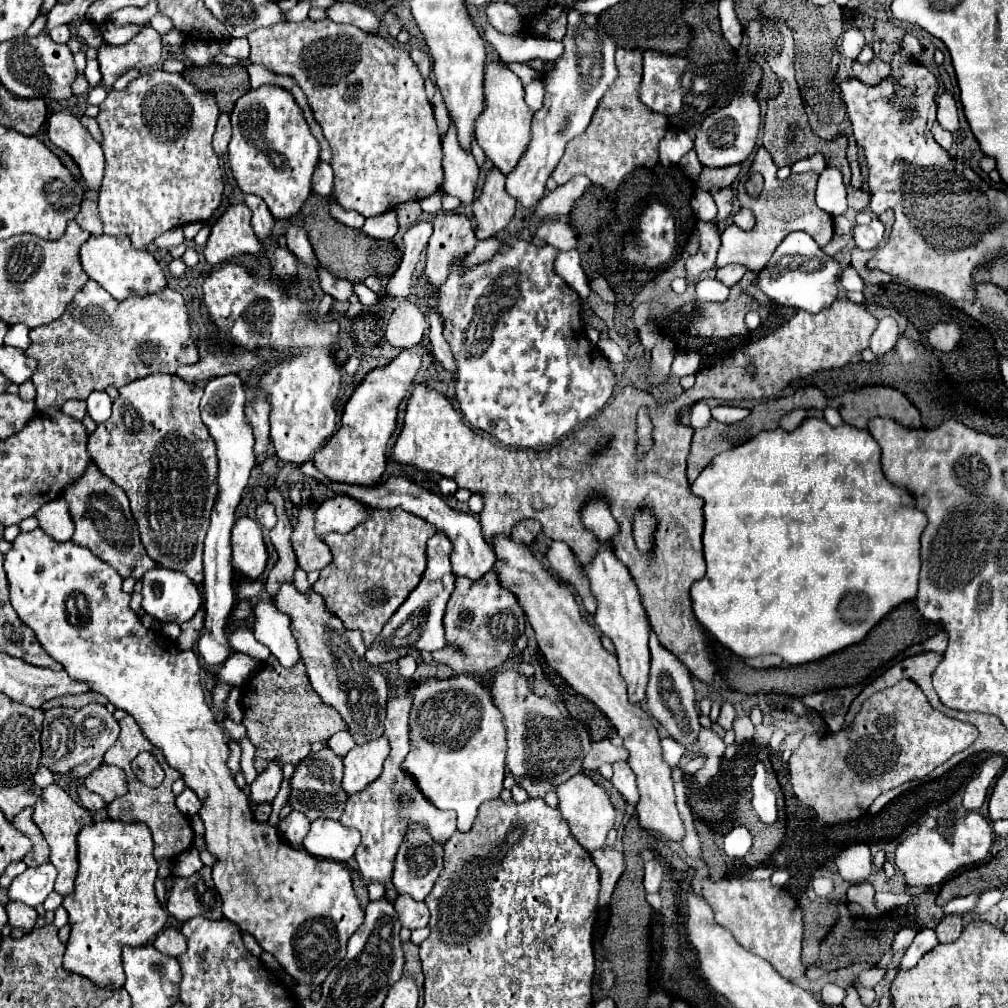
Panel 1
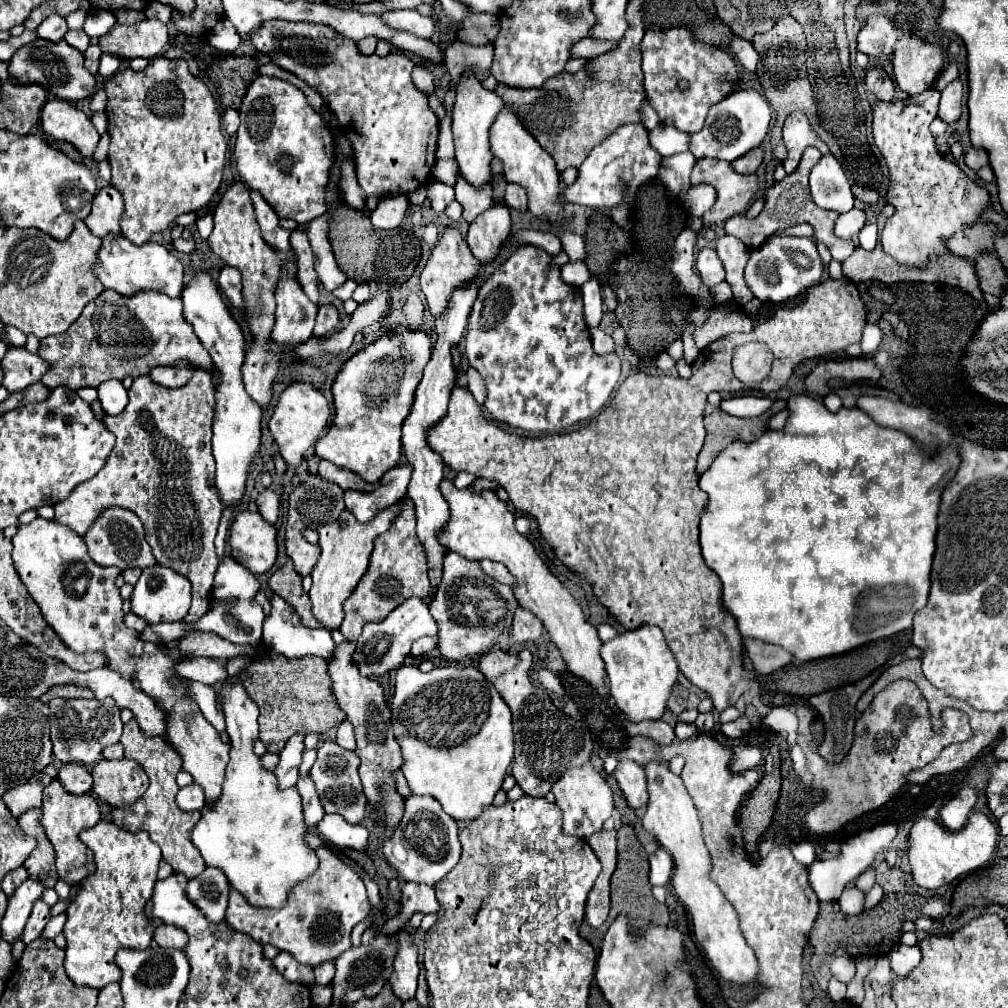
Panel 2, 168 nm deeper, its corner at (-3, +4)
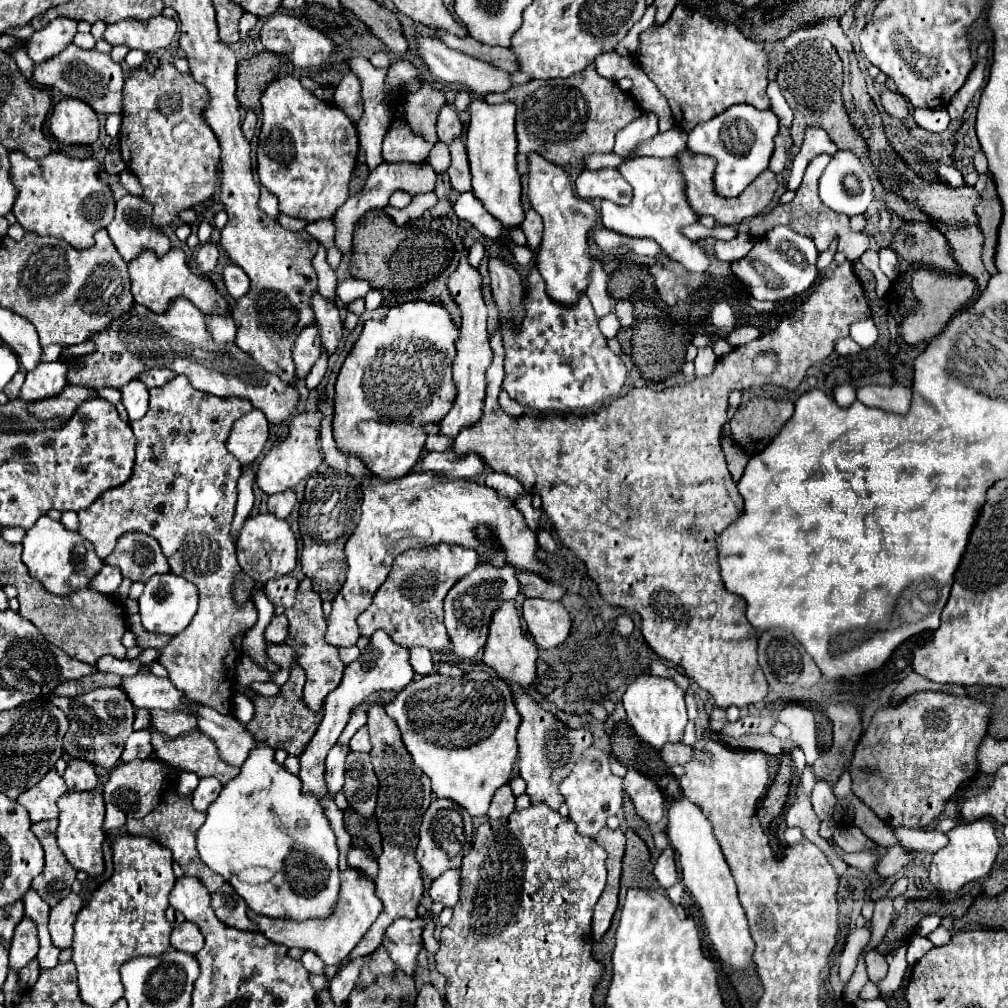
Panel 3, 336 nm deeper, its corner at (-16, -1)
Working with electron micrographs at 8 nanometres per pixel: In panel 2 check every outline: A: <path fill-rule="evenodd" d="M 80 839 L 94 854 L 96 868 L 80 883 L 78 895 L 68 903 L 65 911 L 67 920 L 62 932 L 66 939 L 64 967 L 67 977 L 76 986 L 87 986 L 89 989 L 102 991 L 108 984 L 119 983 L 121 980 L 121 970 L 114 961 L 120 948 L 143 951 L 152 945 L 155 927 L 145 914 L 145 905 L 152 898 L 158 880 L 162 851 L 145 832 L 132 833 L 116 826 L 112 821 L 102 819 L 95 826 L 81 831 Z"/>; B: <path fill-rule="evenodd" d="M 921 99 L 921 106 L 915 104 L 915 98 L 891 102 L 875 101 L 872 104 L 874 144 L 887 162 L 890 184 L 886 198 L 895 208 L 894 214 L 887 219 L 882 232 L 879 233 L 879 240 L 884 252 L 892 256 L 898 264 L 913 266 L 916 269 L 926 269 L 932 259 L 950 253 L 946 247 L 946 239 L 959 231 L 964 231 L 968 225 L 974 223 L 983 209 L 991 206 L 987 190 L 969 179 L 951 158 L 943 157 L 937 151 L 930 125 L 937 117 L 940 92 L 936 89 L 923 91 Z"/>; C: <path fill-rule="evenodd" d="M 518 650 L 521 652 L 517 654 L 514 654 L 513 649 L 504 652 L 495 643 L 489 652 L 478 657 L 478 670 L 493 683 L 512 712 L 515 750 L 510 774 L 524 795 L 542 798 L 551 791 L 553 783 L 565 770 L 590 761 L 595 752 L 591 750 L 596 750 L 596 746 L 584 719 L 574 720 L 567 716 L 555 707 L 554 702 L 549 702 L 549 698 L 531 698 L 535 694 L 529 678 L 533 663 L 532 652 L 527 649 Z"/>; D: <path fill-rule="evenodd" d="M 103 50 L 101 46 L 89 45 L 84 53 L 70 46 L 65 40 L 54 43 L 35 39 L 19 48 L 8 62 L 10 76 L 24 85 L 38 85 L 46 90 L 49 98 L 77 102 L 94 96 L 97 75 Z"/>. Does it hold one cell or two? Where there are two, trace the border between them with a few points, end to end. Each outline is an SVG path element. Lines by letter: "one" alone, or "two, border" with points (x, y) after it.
A: one
B: one
C: one
D: two, border (84, 53), (83, 64), (96, 75)

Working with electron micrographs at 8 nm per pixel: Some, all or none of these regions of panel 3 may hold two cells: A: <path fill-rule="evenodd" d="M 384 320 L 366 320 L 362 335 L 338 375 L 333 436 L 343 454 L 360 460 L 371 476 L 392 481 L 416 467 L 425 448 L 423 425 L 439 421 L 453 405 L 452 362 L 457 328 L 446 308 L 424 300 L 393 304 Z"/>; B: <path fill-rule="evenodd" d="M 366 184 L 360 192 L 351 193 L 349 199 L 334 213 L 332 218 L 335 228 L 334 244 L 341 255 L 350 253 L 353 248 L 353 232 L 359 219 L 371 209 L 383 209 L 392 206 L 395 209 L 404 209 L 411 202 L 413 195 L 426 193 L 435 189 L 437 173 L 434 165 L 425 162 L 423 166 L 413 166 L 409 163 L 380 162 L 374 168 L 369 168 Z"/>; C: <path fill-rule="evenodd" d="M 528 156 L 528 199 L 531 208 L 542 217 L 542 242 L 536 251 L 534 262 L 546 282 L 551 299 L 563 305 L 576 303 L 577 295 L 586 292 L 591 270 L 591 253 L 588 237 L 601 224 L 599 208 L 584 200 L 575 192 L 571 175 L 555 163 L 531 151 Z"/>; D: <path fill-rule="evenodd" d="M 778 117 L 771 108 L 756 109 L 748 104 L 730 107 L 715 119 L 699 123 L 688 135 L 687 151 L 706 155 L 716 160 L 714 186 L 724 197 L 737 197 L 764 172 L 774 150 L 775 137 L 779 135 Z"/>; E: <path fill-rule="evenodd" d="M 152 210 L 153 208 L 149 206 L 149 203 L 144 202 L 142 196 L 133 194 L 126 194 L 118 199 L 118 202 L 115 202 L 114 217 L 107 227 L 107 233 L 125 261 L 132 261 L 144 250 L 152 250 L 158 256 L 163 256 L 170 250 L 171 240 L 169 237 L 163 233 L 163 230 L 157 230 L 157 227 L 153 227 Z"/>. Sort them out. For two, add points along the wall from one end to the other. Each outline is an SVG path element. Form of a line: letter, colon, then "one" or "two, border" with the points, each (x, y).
A: one
B: two, border (412, 196), (405, 190), (398, 189), (389, 197), (389, 205)
C: one
D: one
E: one

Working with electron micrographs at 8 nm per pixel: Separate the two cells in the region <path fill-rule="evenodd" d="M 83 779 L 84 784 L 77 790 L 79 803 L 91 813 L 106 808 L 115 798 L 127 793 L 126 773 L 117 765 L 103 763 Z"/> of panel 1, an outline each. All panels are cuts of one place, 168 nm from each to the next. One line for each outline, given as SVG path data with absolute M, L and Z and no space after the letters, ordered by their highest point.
M103 763L83 779L83 786L91 793L98 794L107 804L127 793L126 773L117 765Z
M83 785L77 790L77 794L80 798L79 803L91 813L98 812L102 810L102 808L107 807L107 803L104 803L104 799L98 794L91 793L91 791L88 791Z

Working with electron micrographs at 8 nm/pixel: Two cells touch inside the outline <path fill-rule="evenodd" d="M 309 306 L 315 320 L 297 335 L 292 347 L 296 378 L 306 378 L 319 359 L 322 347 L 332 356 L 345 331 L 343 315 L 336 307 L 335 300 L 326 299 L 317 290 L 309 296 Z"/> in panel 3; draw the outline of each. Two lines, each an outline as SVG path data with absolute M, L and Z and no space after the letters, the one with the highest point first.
M318 290L309 296L309 306L318 323L321 346L328 350L329 356L332 356L345 331L343 315L336 307L335 300L326 299Z
M317 321L307 324L293 343L292 355L297 378L306 378L321 353L321 338Z

